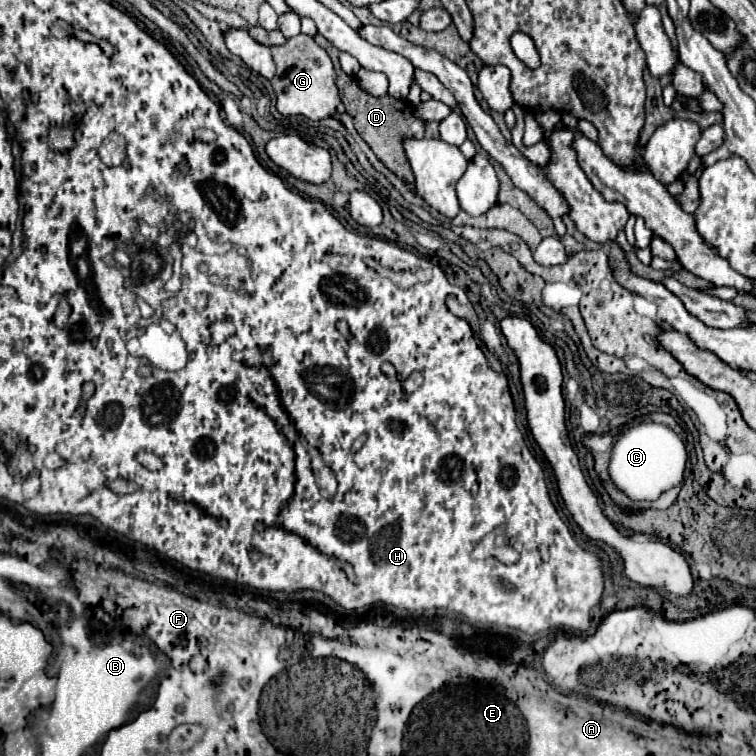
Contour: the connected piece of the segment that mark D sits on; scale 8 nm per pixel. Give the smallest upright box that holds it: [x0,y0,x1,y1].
[335,65,425,183]

